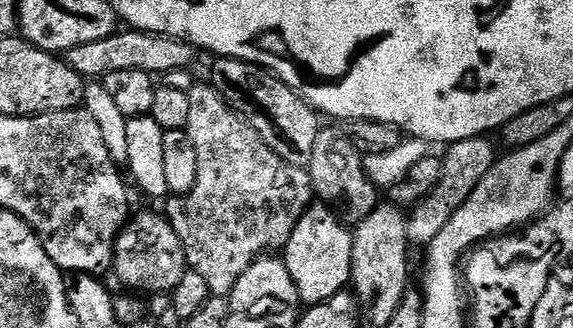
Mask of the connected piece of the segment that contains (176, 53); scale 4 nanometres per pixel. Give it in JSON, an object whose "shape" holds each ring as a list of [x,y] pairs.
{"shape":[[[130,30],[110,34],[105,40],[93,40],[93,44],[77,44],[77,48],[66,51],[65,60],[73,72],[85,80],[101,80],[112,72],[145,72],[152,76],[162,76],[169,72],[188,69],[197,55],[196,47],[182,42],[180,38],[170,38],[164,34],[150,34],[144,30]]]}

